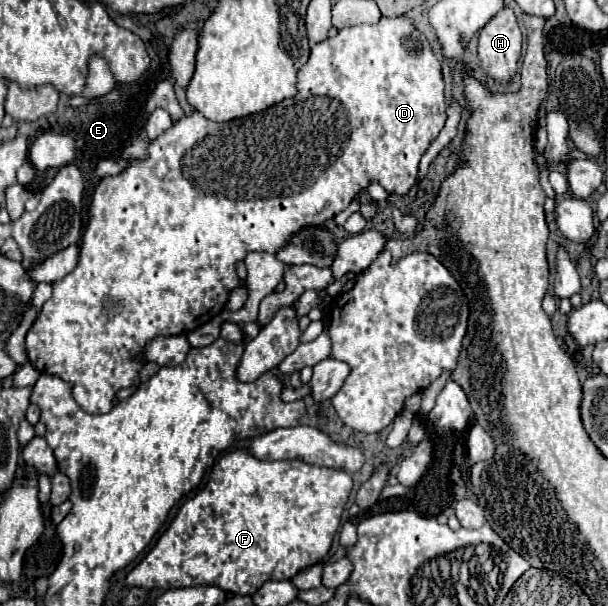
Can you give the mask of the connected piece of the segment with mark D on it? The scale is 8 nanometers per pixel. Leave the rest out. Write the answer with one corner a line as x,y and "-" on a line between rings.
386,18
374,26
354,25
352,28
342,28
334,38
328,38
316,46
312,46
310,60
298,72
298,94
294,98
282,100
272,108
238,118
232,122
210,122
200,112
192,112
192,116
182,118
180,122
172,124
162,136
158,136
148,146
148,160
132,160
128,168
118,176
102,178
96,186
90,202
90,220
82,236
80,244
80,258
78,266
64,276
62,280
54,282
54,294
50,300
44,302
36,322
30,326
26,334
26,354
30,364
38,372
54,374
72,384
72,396
84,412
90,414
104,414
110,412
114,406
116,392
120,388
130,388
140,384
138,372
146,364
146,360
138,360
138,352
154,340
154,336
174,336
174,334
188,334
198,326
210,322
216,314
220,314
228,302
230,292
240,284
236,274
236,264
246,258
248,252
278,252
288,238
304,226
324,224
328,218
340,214
368,184
370,180
378,180
386,192
404,196
414,184
418,174
420,156
426,152
430,142
440,134
446,120
446,98
444,98
444,80
442,68
438,58
428,46
428,40
416,30
410,18

